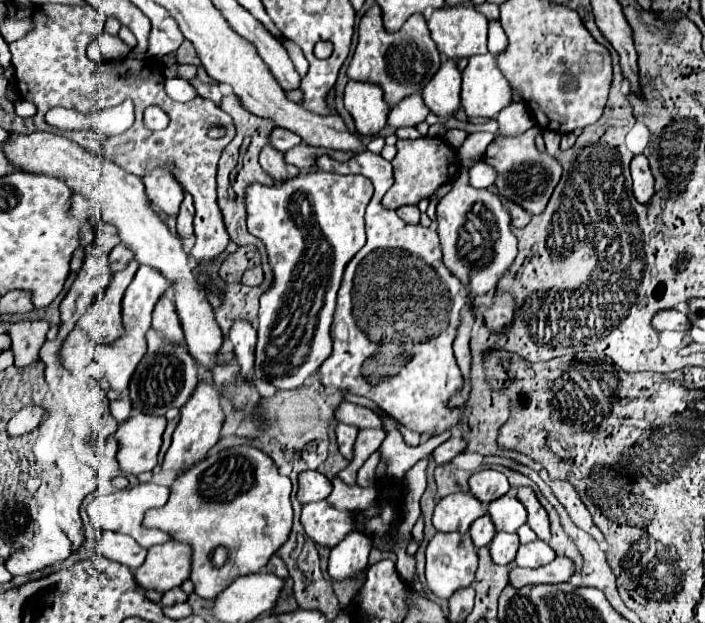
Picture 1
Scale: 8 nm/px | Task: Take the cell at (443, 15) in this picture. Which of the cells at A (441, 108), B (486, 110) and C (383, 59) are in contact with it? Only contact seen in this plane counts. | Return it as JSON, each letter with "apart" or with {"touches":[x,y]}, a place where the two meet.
{"A":{"touches":[450,58]},"B":{"touches":[477,54]},"C":{"touches":[432,40]}}

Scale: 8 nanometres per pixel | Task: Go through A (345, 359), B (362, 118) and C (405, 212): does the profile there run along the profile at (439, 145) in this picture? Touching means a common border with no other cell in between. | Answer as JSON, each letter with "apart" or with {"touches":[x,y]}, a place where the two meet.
{"A":{"touches":[389,189]},"B":"apart","C":{"touches":[405,205]}}

